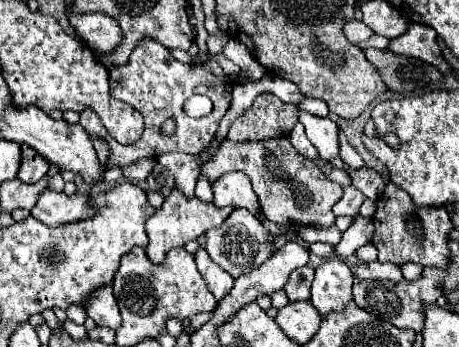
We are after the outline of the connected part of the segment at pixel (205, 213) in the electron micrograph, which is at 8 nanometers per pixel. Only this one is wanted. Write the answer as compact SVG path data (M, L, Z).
M177 187L171 189L169 197L165 199L165 203L147 221L147 231L149 231L149 249L147 249L147 255L151 257L153 263L161 263L169 249L183 247L187 241L201 237L205 231L209 231L213 227L221 227L221 223L229 217L231 211L233 211L231 207L223 207L221 209L215 203L205 203L205 201L201 201L197 197L189 199Z

